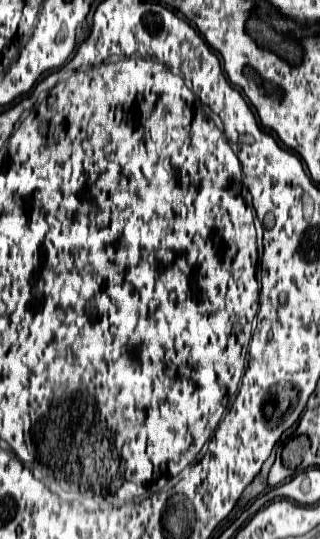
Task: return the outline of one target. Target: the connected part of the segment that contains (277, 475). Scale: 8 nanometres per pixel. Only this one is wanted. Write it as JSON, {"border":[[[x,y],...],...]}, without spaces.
{"border":[[[277,459],[277,461],[275,461],[275,465],[273,465],[273,467],[271,467],[271,471],[269,471],[269,487],[275,487],[275,485],[283,483],[283,481],[287,479],[287,475],[291,477],[291,475],[293,475],[293,471],[291,471],[291,469],[285,469],[285,467],[281,465],[281,461]]]}

